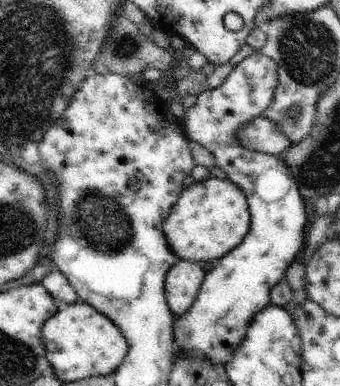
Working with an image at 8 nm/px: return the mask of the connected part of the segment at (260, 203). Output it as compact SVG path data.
M254 26L247 35L246 44L250 45L257 53L246 57L233 69L225 82L217 88L201 93L197 97L196 104L186 112L181 119L182 129L190 141L200 143L206 147L216 159L216 165L221 167L227 174L228 179L234 182L244 193L251 213L251 222L248 235L240 245L229 251L218 265L211 271L206 272L200 291L192 304L192 307L175 320L173 325L175 349L174 355L184 358L196 358L197 360L208 359L212 364L226 367L232 361L235 351L239 349L247 334L247 327L253 322L255 315L271 304L270 290L284 277L287 269L300 258L306 243L305 201L300 195L299 185L288 166L278 155L263 154L242 148L237 142L235 135L242 124L252 121L270 105L274 90L278 85L278 64L259 51L266 45L267 33Z

